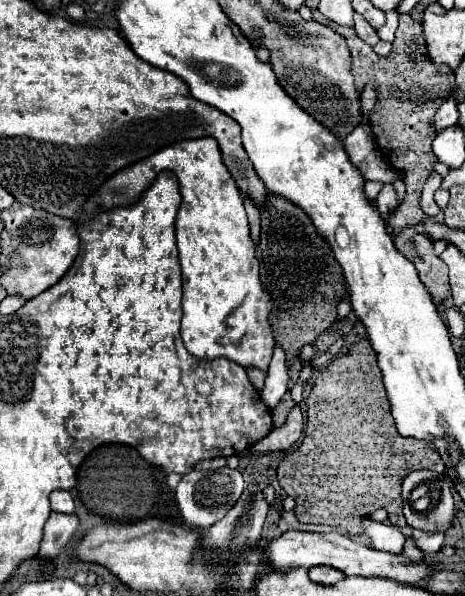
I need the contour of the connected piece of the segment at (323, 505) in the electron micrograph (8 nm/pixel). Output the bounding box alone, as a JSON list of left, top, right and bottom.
[276,338,444,536]

